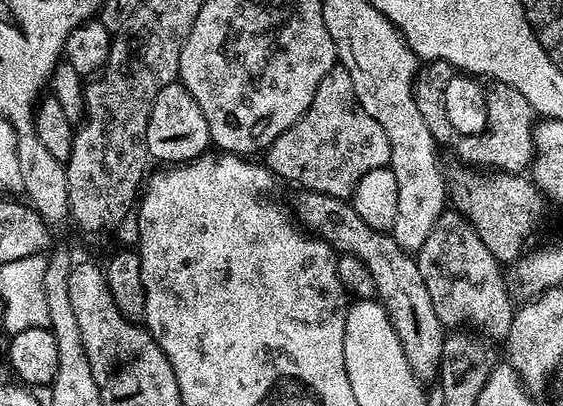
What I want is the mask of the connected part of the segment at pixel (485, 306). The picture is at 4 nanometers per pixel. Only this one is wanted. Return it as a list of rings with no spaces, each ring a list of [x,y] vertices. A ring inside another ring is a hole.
[[[453,209],[443,211],[436,225],[432,225],[432,233],[428,233],[428,241],[424,241],[424,245],[416,252],[416,258],[420,277],[424,277],[424,286],[432,297],[432,309],[436,309],[436,317],[440,317],[443,328],[458,329],[469,325],[485,333],[491,340],[506,340],[508,329],[512,329],[516,307],[515,304],[510,304],[510,291],[502,276],[503,264],[492,257],[492,253],[488,253],[488,245],[480,241],[480,233],[462,214]]]

